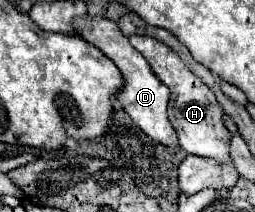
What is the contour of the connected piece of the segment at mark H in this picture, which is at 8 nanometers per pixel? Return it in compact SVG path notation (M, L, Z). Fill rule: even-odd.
M129 36L129 42L133 48L137 48L157 78L169 86L171 90L171 124L179 134L179 144L187 154L193 156L203 156L203 158L213 158L217 164L227 164L231 160L229 156L229 142L231 142L231 132L227 130L223 116L225 110L217 102L213 90L199 80L199 76L193 76L193 72L185 66L185 62L163 42L151 38L151 36Z

